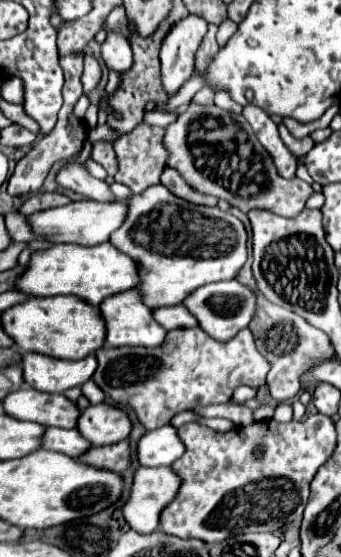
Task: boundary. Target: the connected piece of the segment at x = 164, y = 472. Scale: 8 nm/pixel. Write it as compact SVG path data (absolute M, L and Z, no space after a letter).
M138 467L134 471L132 491L122 507L122 515L136 533L154 533L160 523L160 511L176 497L180 477L170 467Z

